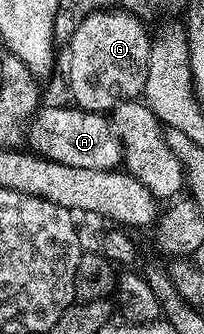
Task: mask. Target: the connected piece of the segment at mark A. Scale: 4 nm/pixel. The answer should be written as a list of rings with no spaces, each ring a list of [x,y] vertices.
[[[47,105],[36,112],[31,118],[25,137],[30,148],[38,156],[48,157],[50,161],[65,163],[65,167],[81,167],[93,171],[119,169],[123,161],[123,142],[115,126],[102,113],[88,113],[78,107],[66,109],[63,105]]]

